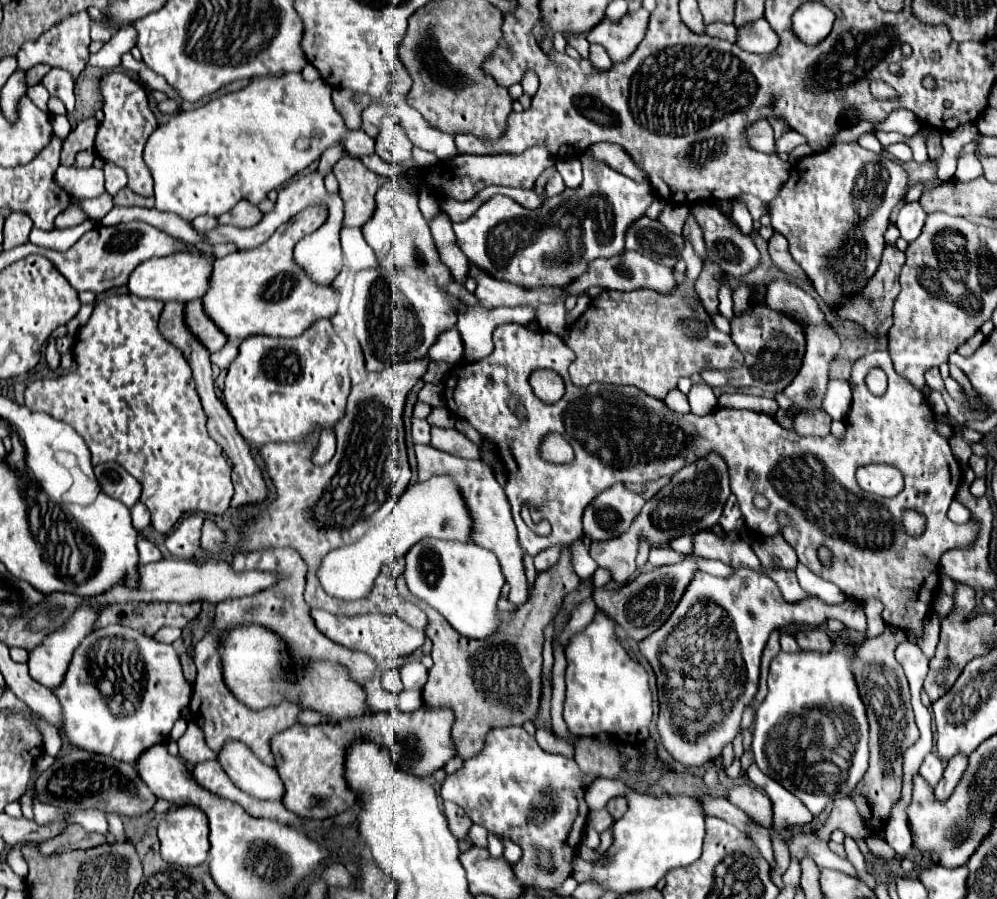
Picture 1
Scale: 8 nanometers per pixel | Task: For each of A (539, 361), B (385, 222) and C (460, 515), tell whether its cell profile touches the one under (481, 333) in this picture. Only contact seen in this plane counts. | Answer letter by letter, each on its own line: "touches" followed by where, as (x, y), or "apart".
A: touches (493, 341)
B: touches (457, 314)
C: apart

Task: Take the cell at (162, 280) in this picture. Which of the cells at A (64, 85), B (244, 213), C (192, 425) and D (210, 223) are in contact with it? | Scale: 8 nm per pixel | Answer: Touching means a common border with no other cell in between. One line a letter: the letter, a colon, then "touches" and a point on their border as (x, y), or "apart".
A: apart
B: apart
C: touches (146, 298)
D: apart

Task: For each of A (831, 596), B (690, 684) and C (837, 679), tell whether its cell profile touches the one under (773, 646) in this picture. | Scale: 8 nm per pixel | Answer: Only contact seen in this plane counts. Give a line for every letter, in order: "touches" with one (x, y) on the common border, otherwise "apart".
A: apart
B: touches (760, 660)
C: touches (767, 677)

